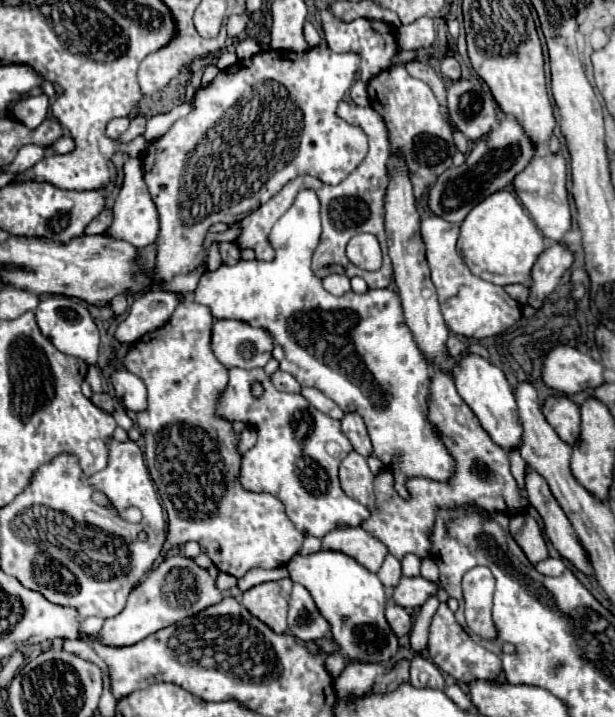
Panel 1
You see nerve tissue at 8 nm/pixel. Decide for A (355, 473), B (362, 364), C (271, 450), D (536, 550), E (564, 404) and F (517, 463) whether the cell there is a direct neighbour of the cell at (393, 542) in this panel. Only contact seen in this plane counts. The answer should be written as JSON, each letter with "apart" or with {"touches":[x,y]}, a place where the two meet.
{"A":{"touches":[375,496]},"B":{"touches":[441,441]},"C":{"touches":[365,519]},"D":{"touches":[517,512]},"E":"apart","F":{"touches":[513,477]}}

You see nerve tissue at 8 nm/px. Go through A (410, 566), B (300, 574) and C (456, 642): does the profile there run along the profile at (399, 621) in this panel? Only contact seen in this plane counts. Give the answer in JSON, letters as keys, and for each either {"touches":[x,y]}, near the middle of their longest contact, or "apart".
{"A":"apart","B":{"touches":[387,621]},"C":"apart"}

